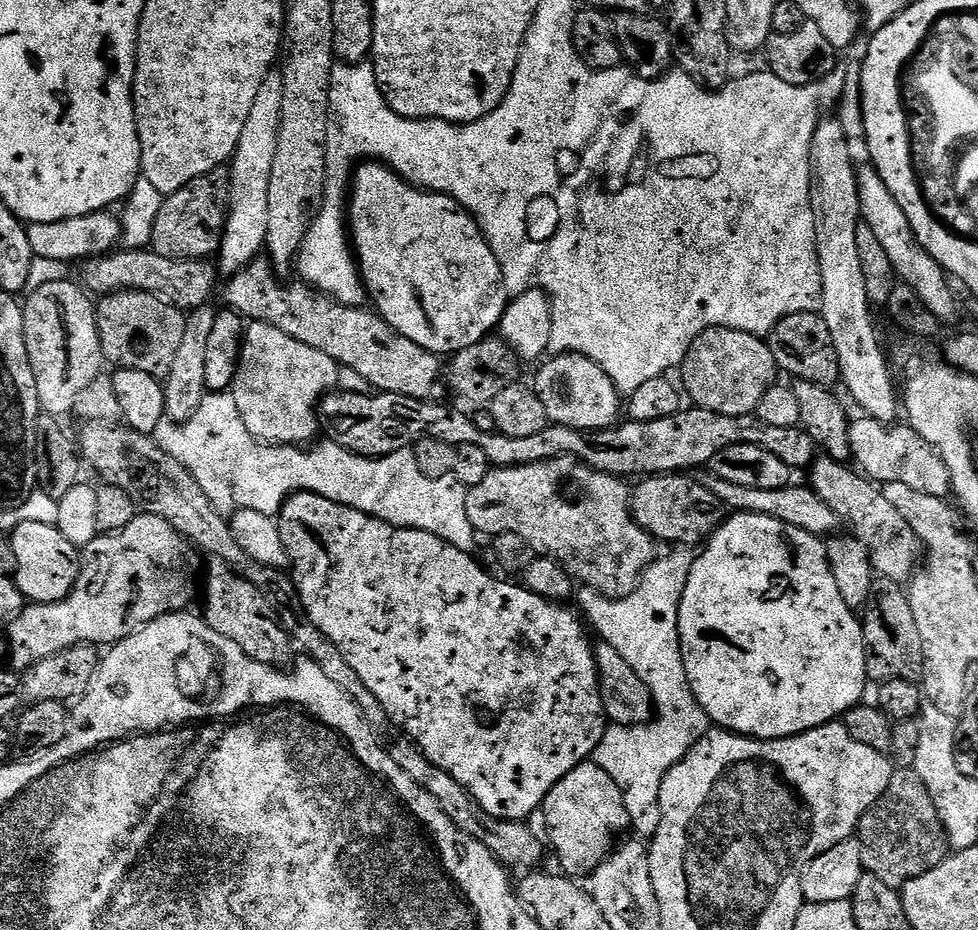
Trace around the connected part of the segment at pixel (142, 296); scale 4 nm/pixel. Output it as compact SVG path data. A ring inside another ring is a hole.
M113 292L101 300L104 301L96 304L96 325L105 361L109 365L116 364L112 366L117 369L142 370L157 378L167 378L170 366L174 366L174 358L178 355L178 346L182 346L182 336L186 334L188 321L185 313L171 304L154 298L154 294L145 292Z

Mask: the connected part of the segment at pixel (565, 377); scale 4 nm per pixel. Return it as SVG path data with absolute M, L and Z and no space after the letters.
M577 352L556 354L551 358L553 360L537 374L534 391L539 394L542 406L546 406L546 414L553 425L583 433L601 432L621 419L622 393L600 364Z

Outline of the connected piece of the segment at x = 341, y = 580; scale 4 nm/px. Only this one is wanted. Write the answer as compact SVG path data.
M296 492L288 497L279 513L278 523L282 545L288 552L290 575L308 615L307 620L314 622L314 626L318 626L318 630L322 630L322 634L326 634L326 638L342 650L346 662L354 666L354 674L358 674L358 678L366 682L366 690L382 702L397 729L403 735L412 737L426 759L446 770L454 782L461 784L480 803L482 810L499 820L527 821L528 816L543 805L552 787L595 753L605 730L610 727L610 721L604 714L596 653L593 645L588 645L589 633L585 621L575 611L572 613L568 606L542 598L519 583L507 584L504 580L495 580L472 561L469 553L458 550L434 534L413 528L396 528L385 520L367 516L364 512L313 492Z

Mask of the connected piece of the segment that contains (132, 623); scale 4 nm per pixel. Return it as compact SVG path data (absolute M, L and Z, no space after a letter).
M149 512L137 514L130 526L121 532L97 534L81 551L76 587L65 600L56 604L32 604L25 607L20 615L12 617L10 627L13 628L12 644L16 647L15 667L27 669L38 660L45 660L64 648L79 644L111 646L133 636L139 628L145 628L159 616L183 613L192 596L192 588L188 585L187 547L184 537L170 526L170 522L166 522L166 518L158 518Z

